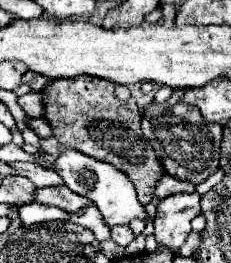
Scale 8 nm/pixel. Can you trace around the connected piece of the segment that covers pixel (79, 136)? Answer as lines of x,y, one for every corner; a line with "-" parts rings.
90,75
52,81
42,91
42,99
46,105
44,117
50,123
54,137
62,145
114,165
116,169
126,173
128,179
134,183
140,203
150,203
150,199
154,197
154,189
162,175
166,175
166,171
158,163
152,145
140,131
140,111
134,99
116,99
114,83

